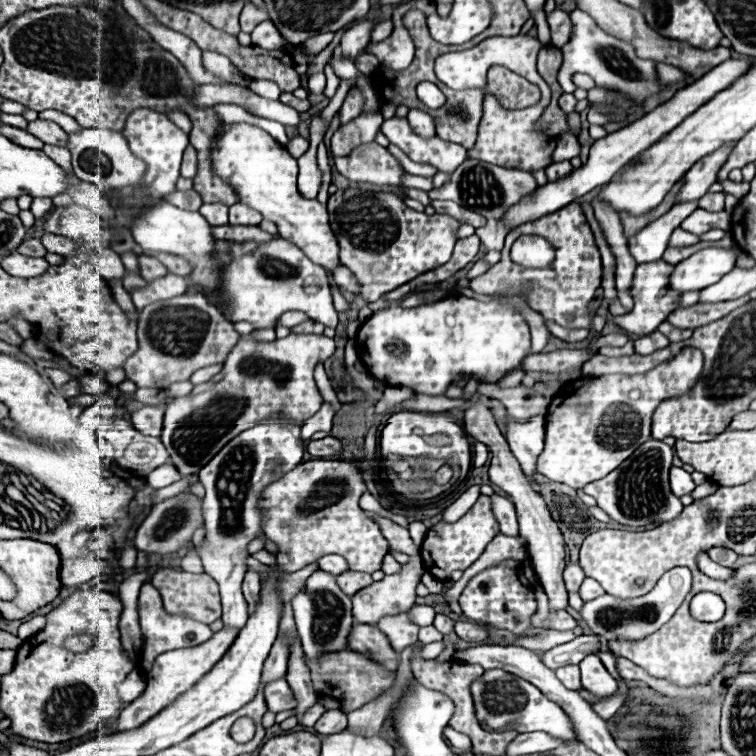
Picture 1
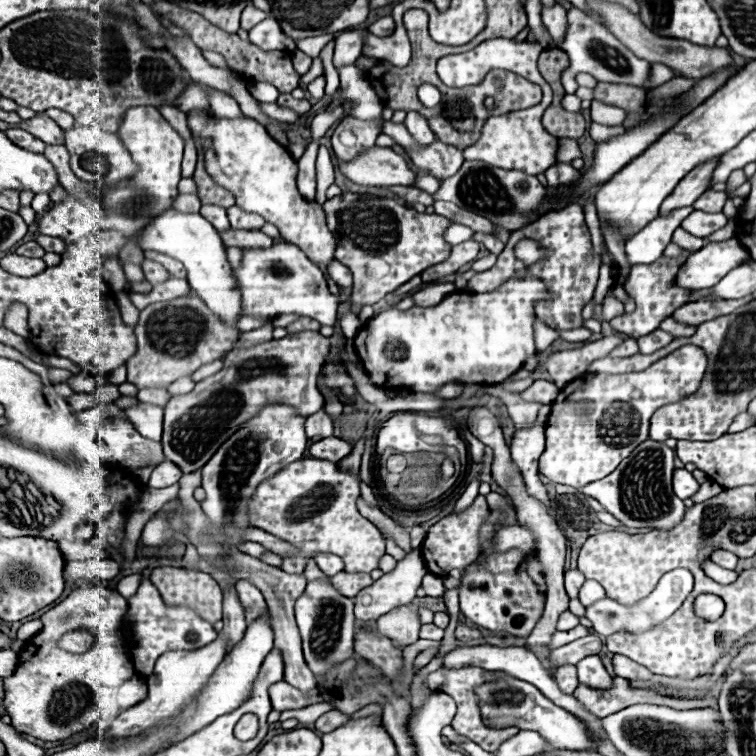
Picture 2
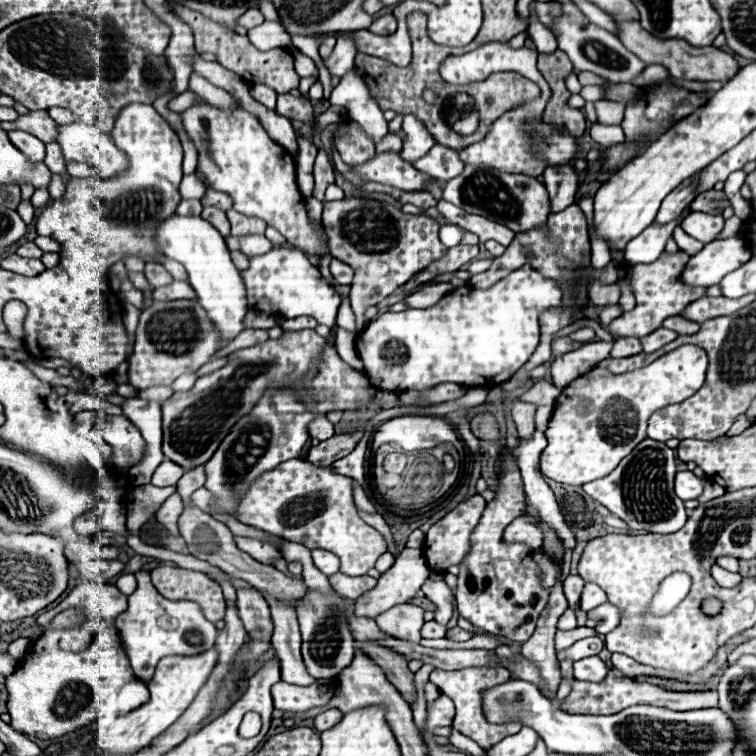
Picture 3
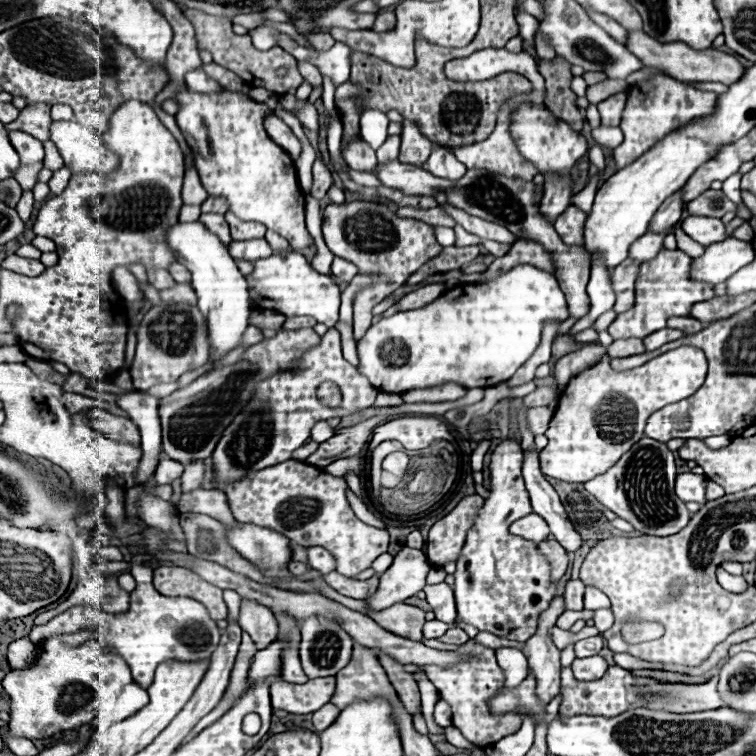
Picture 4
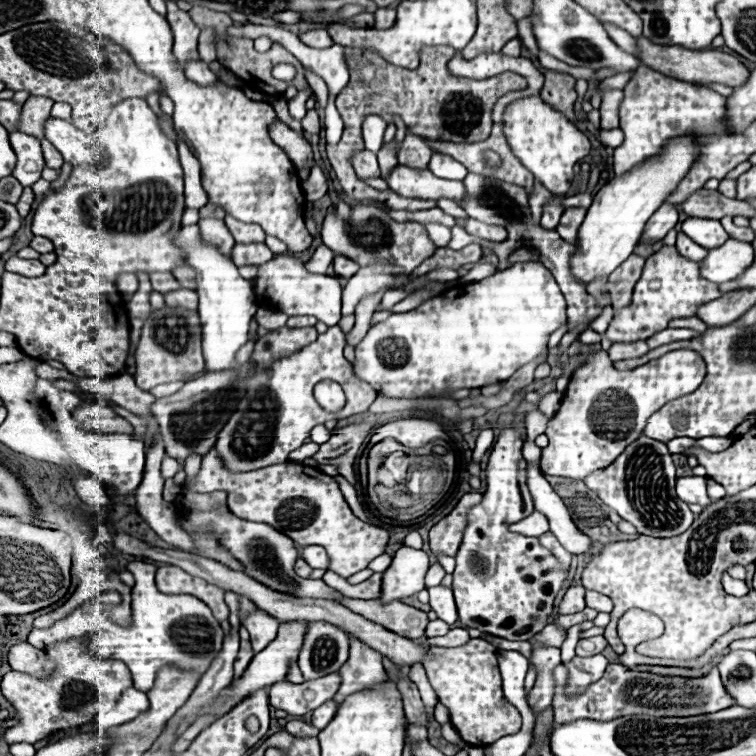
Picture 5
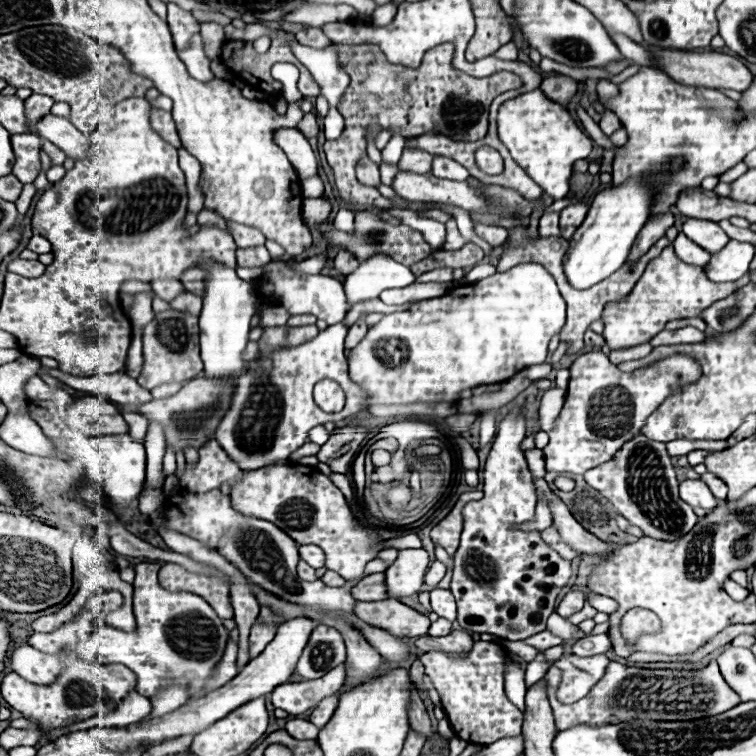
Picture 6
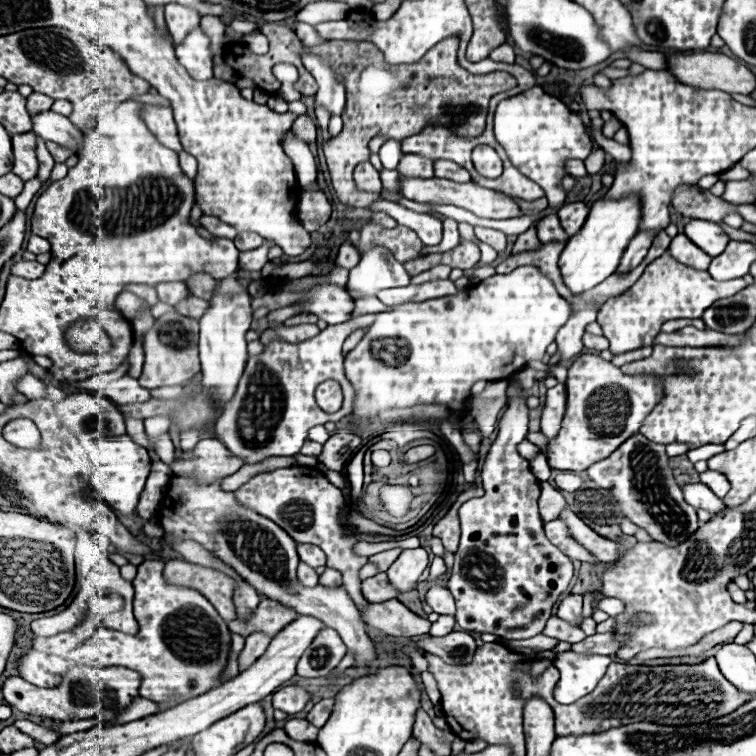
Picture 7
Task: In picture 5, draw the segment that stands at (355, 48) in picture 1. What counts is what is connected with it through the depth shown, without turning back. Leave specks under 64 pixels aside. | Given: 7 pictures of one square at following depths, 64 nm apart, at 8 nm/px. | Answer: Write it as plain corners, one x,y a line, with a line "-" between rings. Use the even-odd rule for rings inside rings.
246,24
242,28
230,26
230,34
240,38
252,38
252,40
256,40
258,36
268,36
274,42
280,42
306,68
310,68
316,76
320,76
326,82
328,92
332,96
338,96
348,86
350,76
344,62
344,48
338,44
330,48
310,48
302,44
296,34
282,30
278,26
262,26
262,24

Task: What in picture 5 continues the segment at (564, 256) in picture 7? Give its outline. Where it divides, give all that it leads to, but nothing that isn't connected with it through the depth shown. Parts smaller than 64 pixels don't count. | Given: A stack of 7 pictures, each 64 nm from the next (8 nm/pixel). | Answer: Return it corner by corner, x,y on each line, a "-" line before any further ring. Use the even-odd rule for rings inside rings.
676,138
666,146
666,150
660,156
638,164
624,176
612,178
606,186
602,186
596,192
592,206
588,208
588,214
578,230
576,252
570,258
572,276
582,286
588,286
596,278
612,274
634,252
648,218
660,208
660,204
664,204
668,194
692,168
698,156
694,148
696,144
692,138

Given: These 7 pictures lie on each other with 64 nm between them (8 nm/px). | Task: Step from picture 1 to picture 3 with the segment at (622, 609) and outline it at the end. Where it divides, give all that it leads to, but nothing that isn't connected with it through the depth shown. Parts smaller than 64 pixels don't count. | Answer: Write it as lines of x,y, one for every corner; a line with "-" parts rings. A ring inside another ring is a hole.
676,572
670,574
662,584
660,590
656,592
652,604
650,604
650,612
652,614
668,614
672,608
676,608
676,604
680,604
680,600
684,600
684,596
690,590
690,576
684,572
-
606,602
606,604
590,610
588,618
596,622
596,632
598,634
608,634
610,630
614,630
618,626
618,622
620,622
620,610
614,604

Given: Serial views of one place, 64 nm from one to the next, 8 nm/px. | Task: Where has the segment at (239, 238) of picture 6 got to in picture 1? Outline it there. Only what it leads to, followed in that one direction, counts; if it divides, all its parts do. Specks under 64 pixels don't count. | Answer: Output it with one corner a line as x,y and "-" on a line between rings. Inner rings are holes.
240,202
230,206
230,224
232,226
258,226
260,222
262,222
260,212
250,210
248,206
244,206

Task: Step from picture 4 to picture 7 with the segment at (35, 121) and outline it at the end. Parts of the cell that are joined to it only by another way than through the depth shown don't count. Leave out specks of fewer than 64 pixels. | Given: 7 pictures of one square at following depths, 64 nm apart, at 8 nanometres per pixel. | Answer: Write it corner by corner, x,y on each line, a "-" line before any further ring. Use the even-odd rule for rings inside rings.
32,92
26,100
28,100
26,110
28,110
30,114
38,114
38,112
50,110
50,106
52,106
52,102
54,102
50,96
44,96
44,94
40,94
40,92

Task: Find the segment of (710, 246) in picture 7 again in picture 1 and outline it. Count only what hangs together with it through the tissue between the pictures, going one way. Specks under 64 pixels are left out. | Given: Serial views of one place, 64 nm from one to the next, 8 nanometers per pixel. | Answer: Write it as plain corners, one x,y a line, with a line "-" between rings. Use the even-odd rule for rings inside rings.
696,210
692,212
692,216
688,216
680,228
684,228
686,232
692,232
696,236
706,234
714,228
722,228
728,230
730,228
730,214
728,212
706,212
706,210

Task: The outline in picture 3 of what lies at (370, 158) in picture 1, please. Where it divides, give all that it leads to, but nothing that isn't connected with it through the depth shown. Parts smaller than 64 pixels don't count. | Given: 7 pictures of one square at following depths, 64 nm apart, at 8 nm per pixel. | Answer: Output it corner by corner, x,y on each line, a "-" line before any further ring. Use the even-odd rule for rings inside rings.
380,154
374,156
364,166
354,166
354,172
366,176
370,182
380,182
386,186
400,188
404,192
420,192
426,190
434,178
416,170
410,162
404,162
398,154

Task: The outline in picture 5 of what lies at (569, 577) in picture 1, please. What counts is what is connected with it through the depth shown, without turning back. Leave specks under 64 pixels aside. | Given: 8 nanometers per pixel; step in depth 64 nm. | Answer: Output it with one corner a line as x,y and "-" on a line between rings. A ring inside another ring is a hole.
570,586
560,602
560,614
574,614
584,610
584,586

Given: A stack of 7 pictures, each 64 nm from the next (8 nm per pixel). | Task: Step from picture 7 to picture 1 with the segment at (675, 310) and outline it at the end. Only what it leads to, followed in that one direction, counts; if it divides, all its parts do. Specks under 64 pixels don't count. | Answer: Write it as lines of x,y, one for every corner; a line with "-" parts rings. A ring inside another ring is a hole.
658,260
656,264
638,264
636,266
632,288
630,288
630,294
634,298
634,308
632,308
632,312
628,312
624,316
614,316
614,322
622,330
636,334
636,336
646,336
646,334
654,332
668,318
668,314
678,308
682,292
672,292
672,288
668,288
672,270
674,270
674,264
668,264
664,260

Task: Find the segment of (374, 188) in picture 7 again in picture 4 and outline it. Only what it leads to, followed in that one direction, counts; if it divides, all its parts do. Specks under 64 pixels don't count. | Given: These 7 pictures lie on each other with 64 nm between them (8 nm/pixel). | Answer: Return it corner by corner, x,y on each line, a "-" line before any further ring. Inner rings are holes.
360,136
344,148
344,160
358,172
372,172
372,168
376,168
376,152

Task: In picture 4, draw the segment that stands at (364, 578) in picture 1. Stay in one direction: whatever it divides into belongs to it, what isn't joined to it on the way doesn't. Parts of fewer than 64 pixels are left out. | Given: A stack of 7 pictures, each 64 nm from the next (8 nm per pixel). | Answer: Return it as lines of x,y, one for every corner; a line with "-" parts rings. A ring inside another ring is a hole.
330,572
328,576
324,576
324,580
336,592
340,592
348,598
360,598
360,600
366,600
368,596
372,596
372,592
376,592
376,584
378,584
378,576
372,576
368,580
352,580
352,578
340,576
338,572

